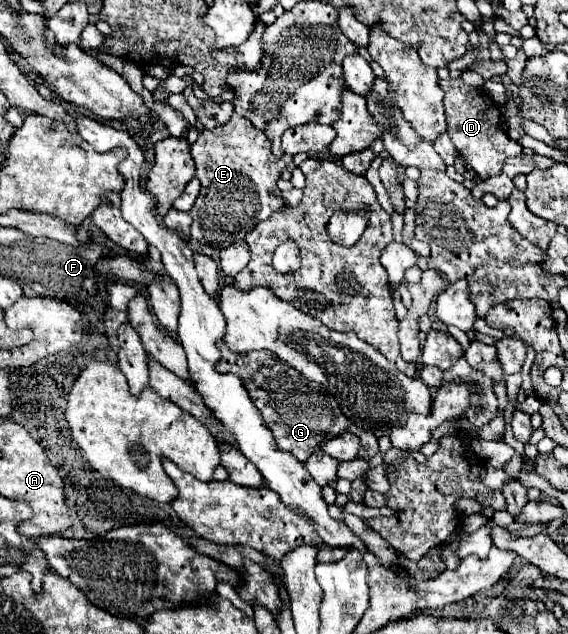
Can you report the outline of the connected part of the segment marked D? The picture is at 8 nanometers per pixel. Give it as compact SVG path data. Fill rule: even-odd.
M439 79L439 87L445 91L445 109L449 119L449 137L457 147L459 155L467 161L467 165L481 177L493 177L501 173L501 167L507 157L515 157L523 151L523 147L513 141L503 129L499 105L491 101L491 97L481 87L471 87L463 83L463 79Z

